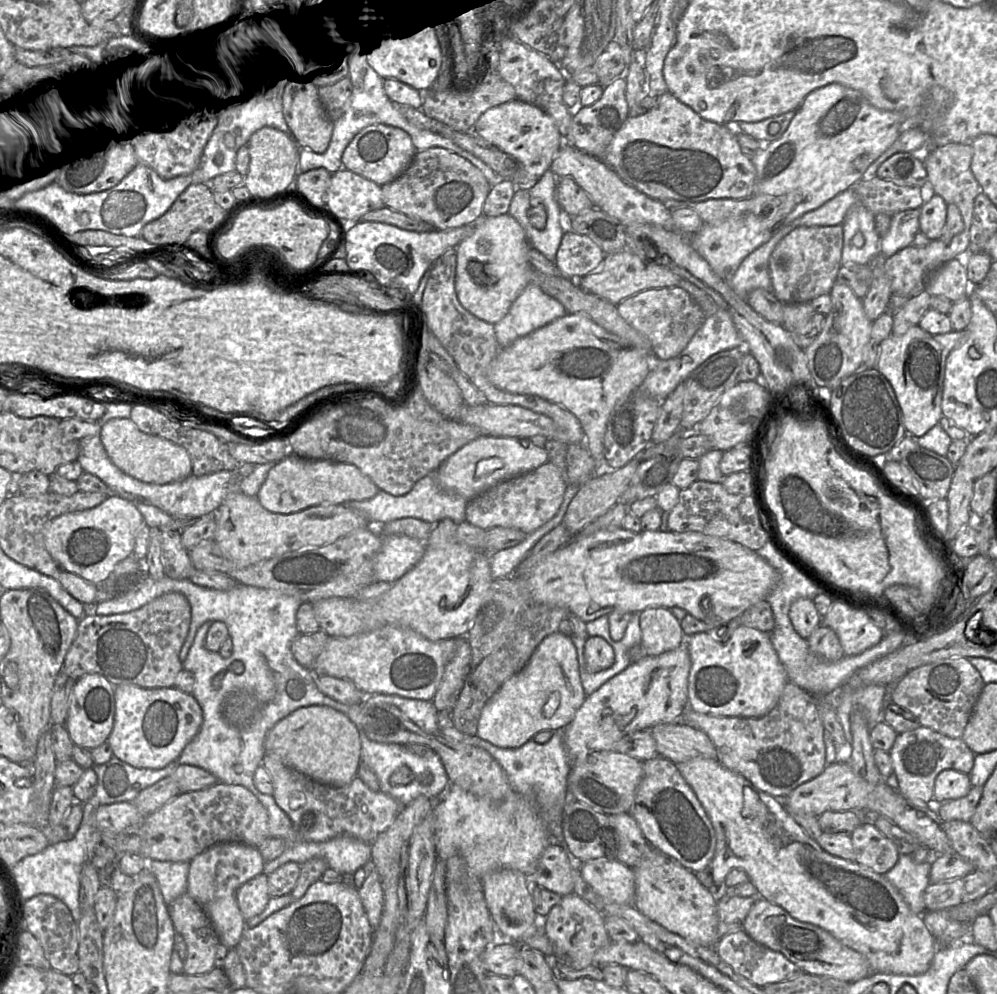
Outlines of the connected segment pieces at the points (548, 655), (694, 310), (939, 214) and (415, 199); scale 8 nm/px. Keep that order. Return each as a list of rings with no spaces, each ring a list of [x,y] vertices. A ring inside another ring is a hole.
[[[555,632],[541,641],[525,667],[507,679],[488,700],[476,735],[499,748],[519,748],[540,731],[564,729],[585,698],[572,638]]]
[[[678,286],[648,289],[616,306],[620,316],[650,341],[654,359],[659,360],[679,355],[706,319],[690,294]]]
[[[930,194],[919,209],[919,232],[930,241],[939,240],[946,224],[947,203],[940,196]]]
[[[428,148],[418,151],[400,176],[381,186],[381,192],[386,207],[444,230],[466,225],[483,215],[483,204],[491,187],[468,160],[444,148]]]

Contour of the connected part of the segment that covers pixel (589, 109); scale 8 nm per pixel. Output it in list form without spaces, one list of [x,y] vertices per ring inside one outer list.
[[[616,78],[606,86],[598,101],[590,106],[578,107],[572,110],[572,120],[569,131],[564,137],[564,143],[586,152],[604,162],[604,153],[616,132],[630,116],[626,100],[626,80]]]

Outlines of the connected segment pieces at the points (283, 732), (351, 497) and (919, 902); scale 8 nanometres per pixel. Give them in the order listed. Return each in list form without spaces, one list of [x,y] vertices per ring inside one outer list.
[[[329,706],[299,708],[279,721],[266,735],[265,754],[278,756],[290,768],[313,781],[333,786],[348,785],[358,773],[361,741],[357,726],[344,713]]]
[[[290,453],[270,469],[256,498],[270,512],[290,514],[316,505],[368,500],[378,491],[374,482],[352,464],[305,459]]]
[[[900,854],[895,866],[884,874],[903,896],[911,911],[918,915],[926,911],[923,897],[930,884],[933,861],[934,855],[927,862],[916,863],[911,855]]]

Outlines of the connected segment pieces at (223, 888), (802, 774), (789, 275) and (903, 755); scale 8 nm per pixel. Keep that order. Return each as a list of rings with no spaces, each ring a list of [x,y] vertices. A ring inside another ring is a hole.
[[[220,843],[197,855],[191,862],[188,874],[187,893],[208,915],[220,943],[228,949],[239,943],[246,921],[237,904],[237,891],[244,883],[263,873],[266,862],[257,848],[237,843]]]
[[[790,681],[776,707],[762,717],[721,717],[687,707],[681,721],[709,736],[716,748],[717,760],[724,767],[781,800],[799,785],[820,775],[827,765],[819,698]]]
[[[803,226],[787,234],[773,250],[769,260],[772,291],[782,303],[810,303],[814,298],[830,294],[842,266],[842,226]]]
[[[922,726],[899,734],[889,753],[899,783],[898,791],[912,802],[928,803],[933,799],[935,780],[943,770],[969,774],[975,761],[975,754],[961,738],[949,738]]]

